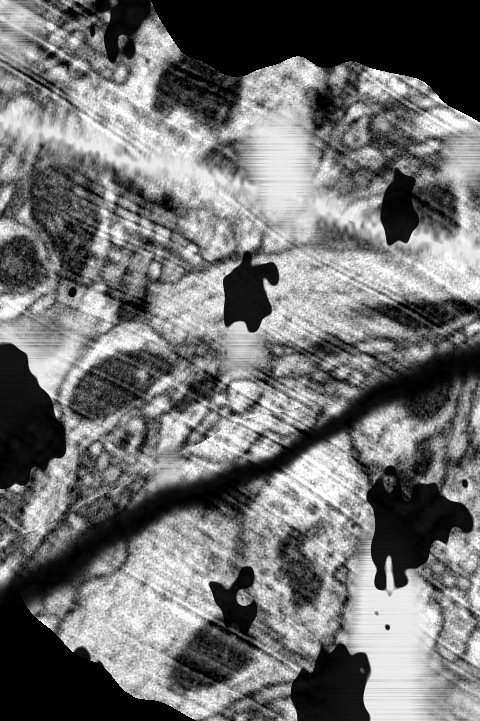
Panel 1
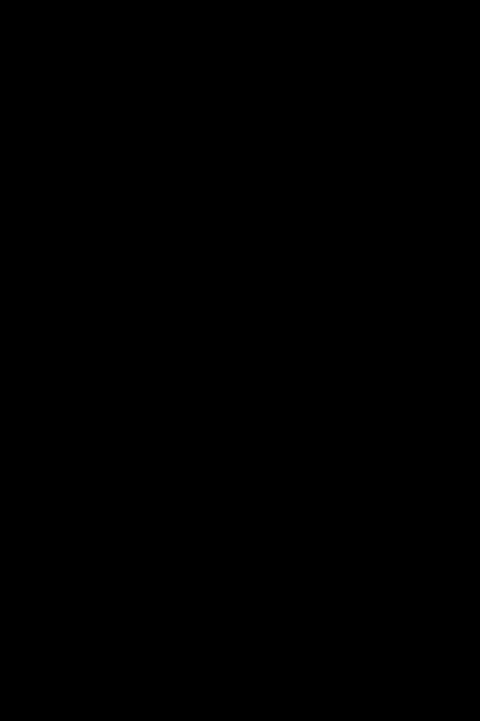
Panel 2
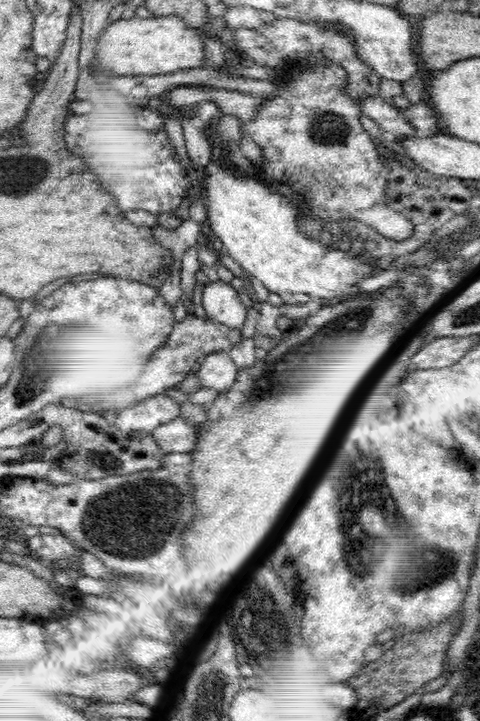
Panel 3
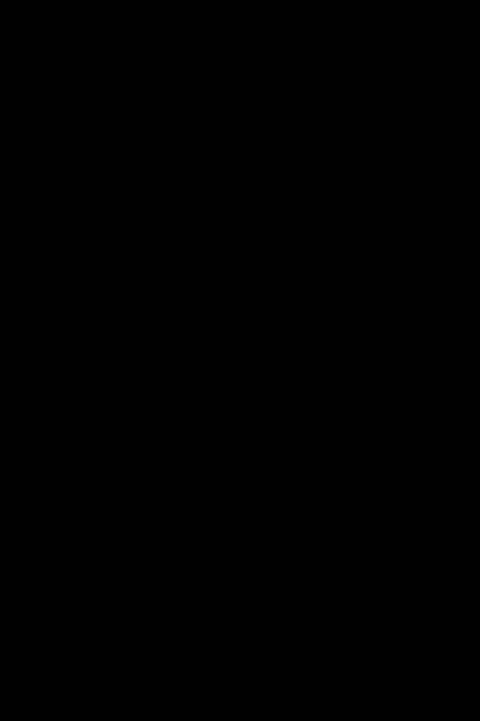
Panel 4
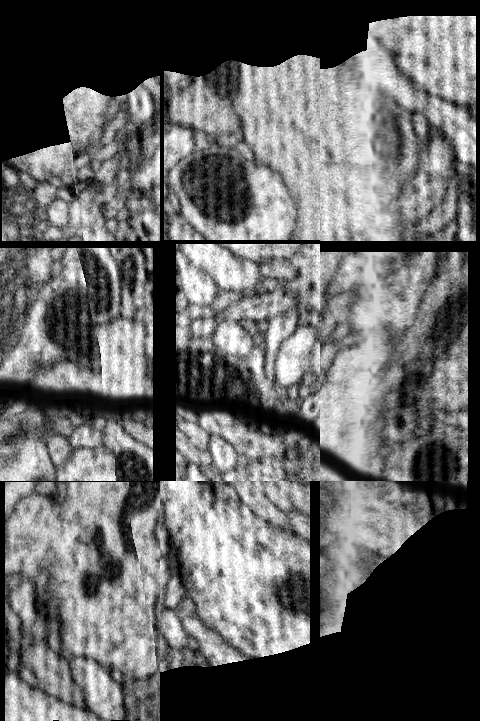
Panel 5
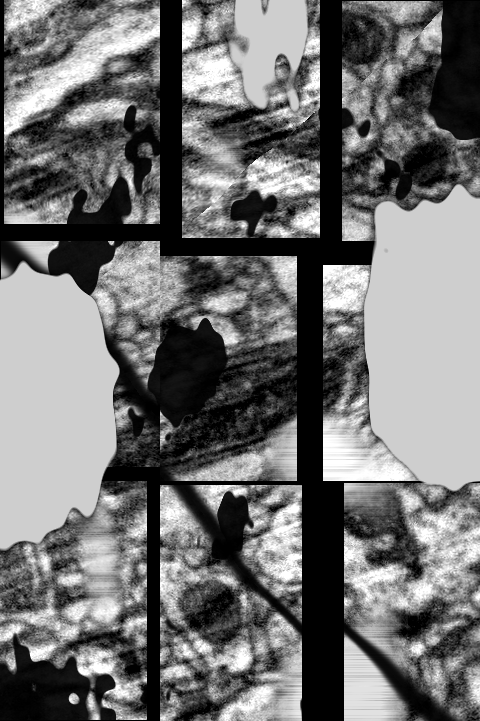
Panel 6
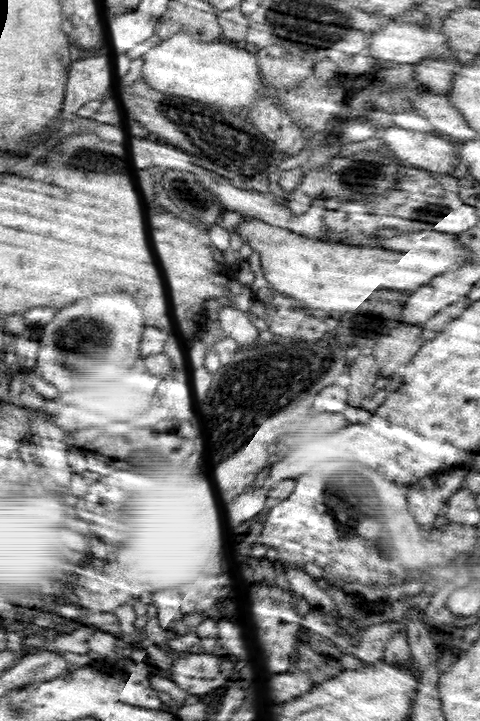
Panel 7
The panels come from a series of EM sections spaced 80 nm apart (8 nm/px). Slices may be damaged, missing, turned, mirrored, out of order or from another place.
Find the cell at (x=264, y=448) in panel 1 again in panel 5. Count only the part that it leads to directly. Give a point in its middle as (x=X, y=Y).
(x=292, y=362)

